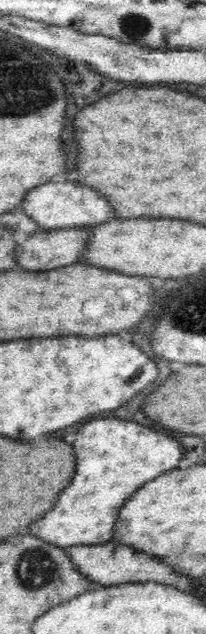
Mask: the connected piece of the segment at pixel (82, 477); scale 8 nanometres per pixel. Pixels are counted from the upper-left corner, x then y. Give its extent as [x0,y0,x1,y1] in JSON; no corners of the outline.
[31,419,185,546]

